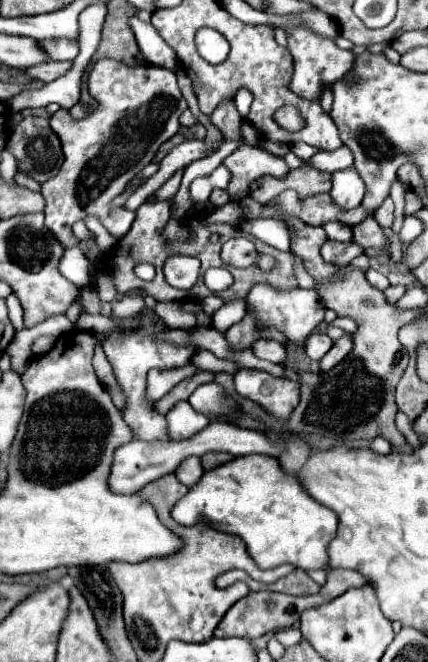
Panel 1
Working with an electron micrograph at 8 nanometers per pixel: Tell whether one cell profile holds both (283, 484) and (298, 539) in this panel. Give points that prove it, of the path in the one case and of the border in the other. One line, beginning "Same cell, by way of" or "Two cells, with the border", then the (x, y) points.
Same cell, by way of (299, 511)

